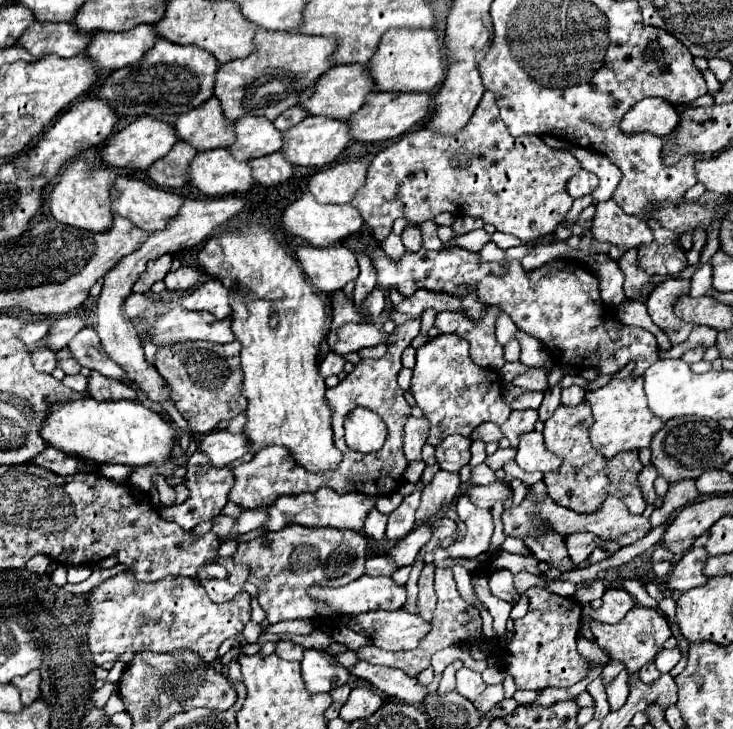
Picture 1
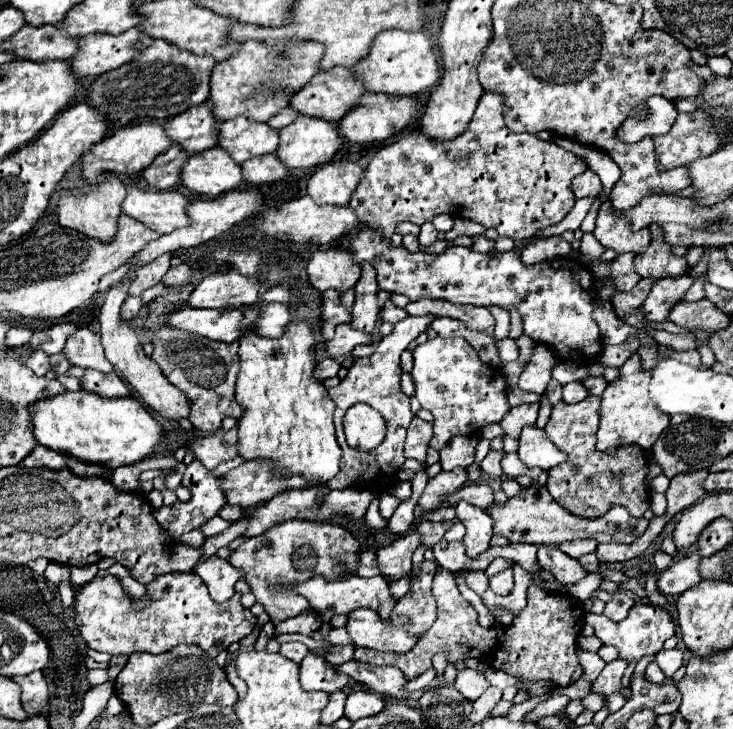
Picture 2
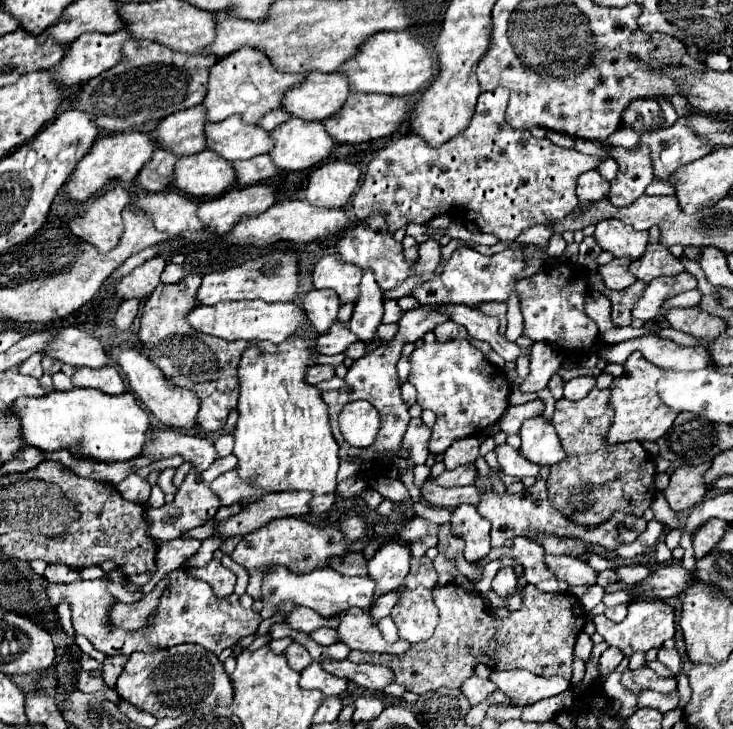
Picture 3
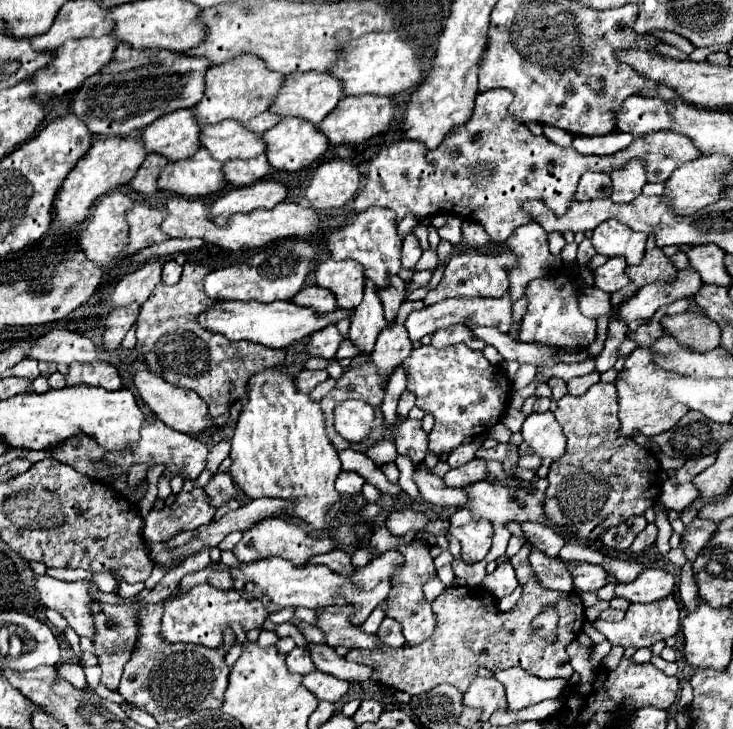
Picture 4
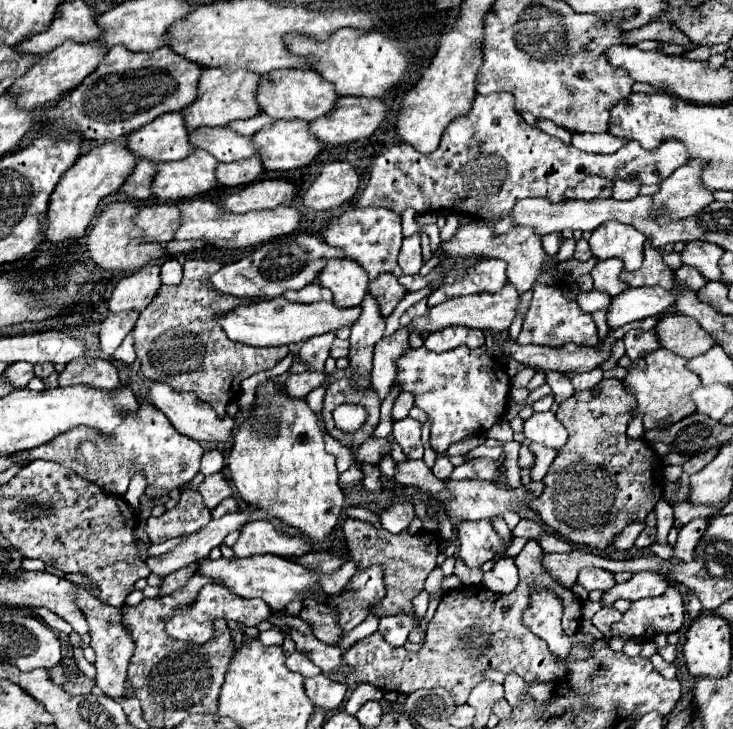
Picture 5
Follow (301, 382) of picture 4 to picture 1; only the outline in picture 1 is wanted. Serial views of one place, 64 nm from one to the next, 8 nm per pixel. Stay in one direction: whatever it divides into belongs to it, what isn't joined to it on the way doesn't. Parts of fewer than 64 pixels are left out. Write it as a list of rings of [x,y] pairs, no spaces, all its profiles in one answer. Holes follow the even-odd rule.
[[[330,352],[330,354],[322,360],[322,364],[320,364],[320,374],[322,374],[324,378],[328,378],[328,376],[338,376],[338,374],[344,370],[344,364],[346,364],[346,358],[344,358],[344,356],[340,356],[340,354],[336,354],[336,352]]]

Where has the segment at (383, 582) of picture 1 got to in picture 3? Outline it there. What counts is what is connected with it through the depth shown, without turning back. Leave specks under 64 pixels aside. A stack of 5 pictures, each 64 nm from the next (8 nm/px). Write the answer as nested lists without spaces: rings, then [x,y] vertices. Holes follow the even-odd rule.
[[[272,568],[264,577],[262,584],[263,609],[260,612],[262,619],[272,617],[282,602],[296,602],[297,605],[309,607],[318,612],[324,618],[337,615],[352,606],[358,608],[372,608],[374,606],[374,590],[376,582],[372,578],[350,578],[344,576],[332,568],[314,570],[310,574],[298,576],[290,574],[286,568]]]

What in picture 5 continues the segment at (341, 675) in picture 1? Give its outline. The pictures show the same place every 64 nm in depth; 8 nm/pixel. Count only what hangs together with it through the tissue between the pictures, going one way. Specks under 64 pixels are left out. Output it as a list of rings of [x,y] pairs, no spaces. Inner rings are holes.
[[[326,674],[306,678],[304,688],[306,688],[308,698],[312,698],[314,706],[324,706],[326,710],[338,708],[348,690],[348,686],[344,682],[334,682]]]

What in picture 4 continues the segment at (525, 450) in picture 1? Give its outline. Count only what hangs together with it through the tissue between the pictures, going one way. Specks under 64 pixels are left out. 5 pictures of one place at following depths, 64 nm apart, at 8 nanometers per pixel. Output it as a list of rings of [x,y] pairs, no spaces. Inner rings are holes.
[[[552,412],[530,414],[522,424],[522,436],[526,446],[532,448],[538,458],[558,460],[564,456],[566,438]]]

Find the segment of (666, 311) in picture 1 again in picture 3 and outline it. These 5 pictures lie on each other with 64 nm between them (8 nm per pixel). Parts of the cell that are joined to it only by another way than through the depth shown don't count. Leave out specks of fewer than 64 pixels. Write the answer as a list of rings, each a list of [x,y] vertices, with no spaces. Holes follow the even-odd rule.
[[[682,272],[672,278],[656,278],[646,286],[642,298],[636,302],[636,306],[632,310],[632,318],[654,320],[660,314],[662,304],[668,298],[672,298],[680,292],[692,290],[692,288],[696,288],[696,278],[688,272]]]

